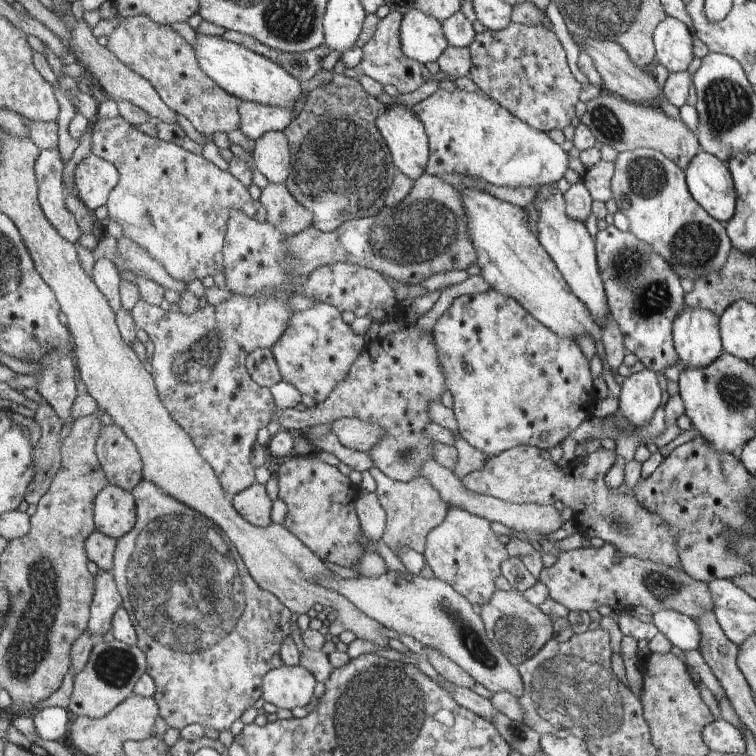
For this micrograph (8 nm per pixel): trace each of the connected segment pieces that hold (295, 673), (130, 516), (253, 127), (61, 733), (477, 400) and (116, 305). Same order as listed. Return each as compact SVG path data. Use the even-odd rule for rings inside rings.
M283 664L267 672L264 679L264 700L277 708L300 708L312 700L316 688L314 674L304 665Z
M108 484L99 492L94 508L95 530L120 539L135 527L137 508L131 491Z
M243 101L239 108L241 124L238 129L252 140L270 131L283 131L294 120L299 108L300 106L297 109L283 109L254 101Z
M51 706L35 710L32 713L36 732L45 741L66 740L72 714L62 707Z
M492 288L473 295L459 295L438 318L433 326L433 336L439 354L440 366L442 366L444 376L447 378L448 390L452 394L452 410L455 412L459 426L457 429L474 448L481 450L485 455L496 456L518 445L532 445L550 451L556 445L560 445L572 431L584 423L586 418L590 418L592 412L588 406L592 406L592 402L596 398L596 390L592 386L592 374L588 368L588 360L584 358L584 354L576 346L576 341L560 337L552 332L552 329L536 320L519 301L512 297L504 296L503 293Z
M106 258L95 261L92 280L116 314L122 306L119 297L120 277L114 262L106 260Z

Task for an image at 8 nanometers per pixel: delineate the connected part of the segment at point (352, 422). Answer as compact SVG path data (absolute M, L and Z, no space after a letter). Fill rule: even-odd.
M358 417L336 419L331 430L345 447L363 453L368 453L383 436L383 430L378 423L372 423Z

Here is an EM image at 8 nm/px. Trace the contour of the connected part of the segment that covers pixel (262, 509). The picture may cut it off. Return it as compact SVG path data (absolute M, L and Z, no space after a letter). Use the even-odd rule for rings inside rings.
M260 483L245 488L230 498L235 508L253 525L267 527L270 524L270 506L272 500L266 494L266 486Z

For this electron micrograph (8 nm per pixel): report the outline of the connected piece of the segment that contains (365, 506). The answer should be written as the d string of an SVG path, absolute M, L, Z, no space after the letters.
M368 492L364 496L358 496L355 500L355 509L366 540L377 541L382 539L387 516L380 504L378 495Z

